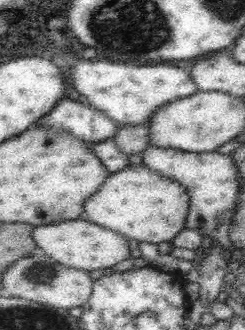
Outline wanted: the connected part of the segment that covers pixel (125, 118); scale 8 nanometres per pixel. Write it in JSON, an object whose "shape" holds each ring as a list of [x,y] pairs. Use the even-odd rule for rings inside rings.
{"shape":[[[79,59],[71,67],[71,80],[77,90],[78,98],[89,105],[100,109],[105,116],[120,125],[145,124],[155,110],[163,104],[177,98],[197,93],[197,85],[191,73],[179,69],[175,65],[147,64],[131,65],[131,63],[113,63],[113,61],[89,61]]]}

